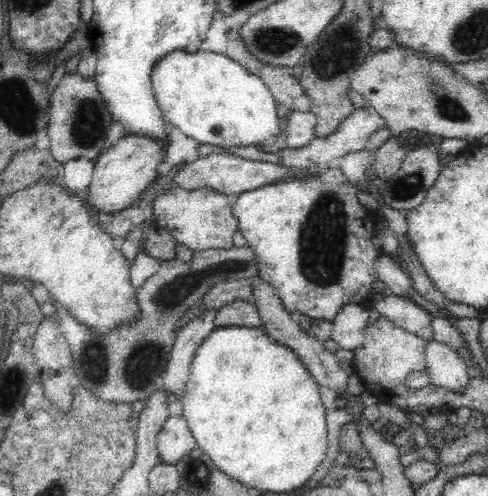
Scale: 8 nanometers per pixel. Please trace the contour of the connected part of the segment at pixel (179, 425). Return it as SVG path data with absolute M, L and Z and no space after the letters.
M170 415L157 436L157 451L164 465L176 465L188 452L197 447L182 416Z

